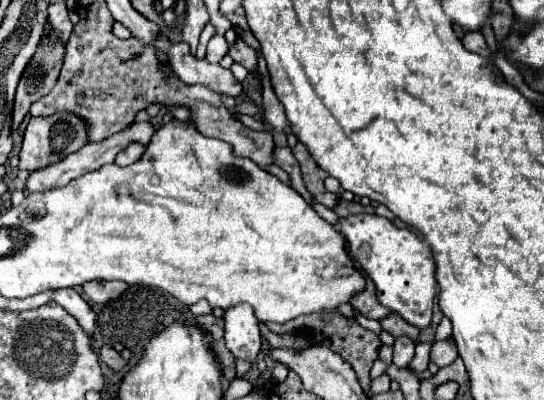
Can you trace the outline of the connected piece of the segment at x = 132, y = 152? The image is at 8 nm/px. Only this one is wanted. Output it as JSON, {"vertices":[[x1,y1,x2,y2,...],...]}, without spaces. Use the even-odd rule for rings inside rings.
{"vertices":[[131,144,131,146,127,146,125,150,121,150,121,152,117,154,115,164,119,164,119,166,133,164,133,162,137,162,137,160,141,158,141,154,143,154,143,148,141,148,139,144]]}

